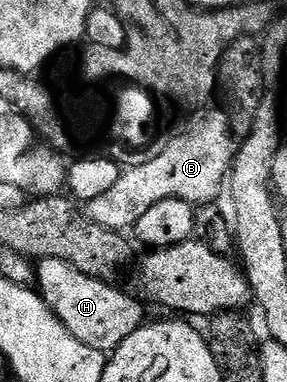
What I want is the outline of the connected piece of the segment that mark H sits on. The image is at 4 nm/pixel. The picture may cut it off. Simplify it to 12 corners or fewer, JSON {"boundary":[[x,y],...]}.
{"boundary":[[53,256],[35,265],[48,309],[111,354],[145,323],[135,295]]}

